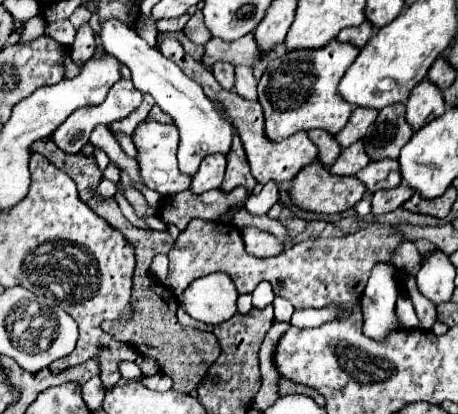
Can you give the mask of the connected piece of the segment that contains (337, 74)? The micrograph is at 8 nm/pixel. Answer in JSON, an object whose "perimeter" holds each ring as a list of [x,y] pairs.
{"perimeter":[[[333,39],[327,47],[319,47],[319,51],[285,51],[281,57],[271,57],[259,81],[259,103],[265,111],[267,137],[281,141],[301,129],[339,133],[349,121],[353,107],[339,99],[337,87],[357,55],[359,49],[355,45]]]}

